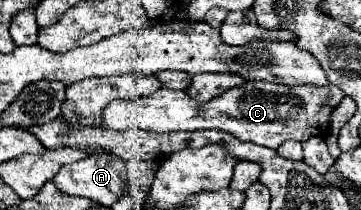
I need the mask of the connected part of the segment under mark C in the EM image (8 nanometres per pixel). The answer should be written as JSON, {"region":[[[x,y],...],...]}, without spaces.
{"region":[[[248,81],[240,87],[232,87],[224,91],[222,95],[210,99],[208,103],[192,101],[184,91],[170,91],[170,89],[158,89],[156,93],[132,101],[112,101],[108,107],[104,107],[102,113],[102,129],[114,129],[114,131],[126,131],[126,129],[146,129],[154,133],[174,133],[174,131],[198,131],[198,129],[220,129],[230,135],[234,135],[240,141],[252,141],[256,145],[264,145],[270,149],[278,149],[284,141],[306,141],[312,135],[324,137],[328,133],[330,113],[334,107],[342,101],[344,93],[336,85],[326,85],[322,89],[312,85],[302,85],[300,89],[292,89],[278,83],[264,83],[264,81]]]}

